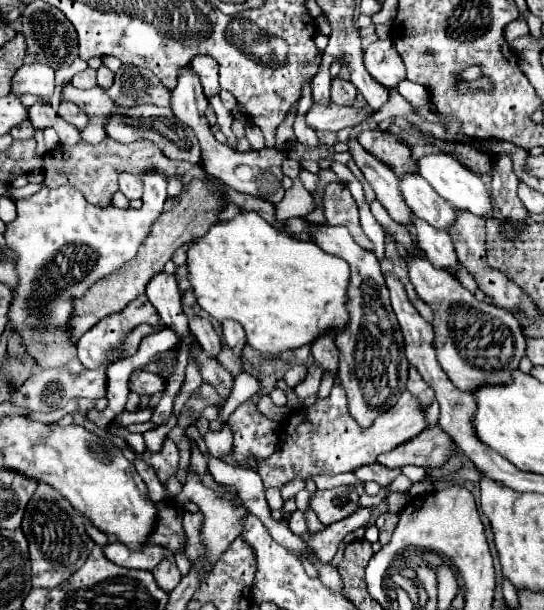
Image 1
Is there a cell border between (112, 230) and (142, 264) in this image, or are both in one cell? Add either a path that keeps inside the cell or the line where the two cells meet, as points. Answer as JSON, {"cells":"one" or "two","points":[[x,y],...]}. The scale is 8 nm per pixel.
{"cells":"two","points":[[112,272],[123,268],[127,261],[135,258],[141,243],[143,243],[143,239],[147,238],[150,231]]}

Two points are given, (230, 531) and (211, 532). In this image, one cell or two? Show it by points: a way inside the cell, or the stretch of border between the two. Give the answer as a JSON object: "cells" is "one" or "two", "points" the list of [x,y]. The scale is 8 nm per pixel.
{"cells":"one","points":[[221,529]]}

